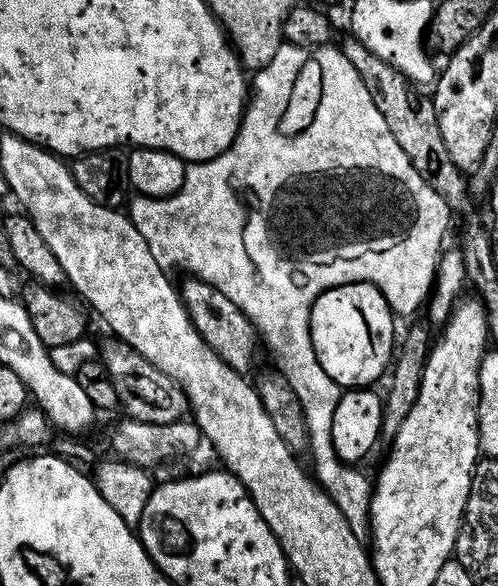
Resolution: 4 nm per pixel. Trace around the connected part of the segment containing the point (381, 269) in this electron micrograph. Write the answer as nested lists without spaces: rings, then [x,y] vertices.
[[[285,42],[278,50],[278,54],[274,54],[274,62],[270,62],[270,66],[255,73],[244,120],[240,124],[240,133],[236,135],[230,150],[226,150],[226,154],[205,164],[191,165],[178,195],[165,200],[151,200],[148,196],[137,195],[135,199],[131,201],[132,225],[136,227],[138,234],[142,234],[142,238],[146,238],[146,246],[150,246],[150,254],[154,254],[158,266],[162,266],[165,270],[177,268],[180,272],[188,272],[184,274],[189,277],[206,281],[222,294],[226,294],[226,298],[230,298],[234,306],[238,306],[252,319],[263,343],[264,340],[268,343],[269,350],[280,362],[279,371],[283,372],[290,386],[294,386],[294,394],[298,394],[302,410],[306,410],[306,426],[310,434],[310,460],[316,463],[315,479],[329,498],[337,506],[342,506],[342,514],[350,516],[350,522],[354,522],[353,530],[358,530],[358,533],[370,532],[370,526],[362,524],[370,524],[366,519],[366,508],[372,508],[373,481],[371,479],[368,481],[360,470],[345,464],[338,450],[334,450],[334,413],[338,410],[342,389],[339,384],[332,381],[330,374],[326,374],[326,370],[322,370],[318,354],[314,354],[312,341],[314,302],[318,302],[318,298],[326,290],[334,290],[338,286],[372,284],[378,290],[382,290],[382,294],[388,299],[388,305],[392,307],[397,317],[412,316],[420,307],[421,311],[434,291],[436,270],[440,266],[440,258],[446,248],[444,235],[448,232],[448,223],[454,220],[454,213],[449,210],[446,202],[442,202],[442,198],[438,198],[438,194],[426,182],[424,174],[414,170],[410,158],[406,158],[406,150],[402,150],[402,146],[398,146],[398,138],[390,134],[390,126],[386,126],[382,110],[374,106],[374,98],[370,98],[370,90],[366,90],[366,82],[362,82],[358,70],[350,66],[350,62],[339,47],[299,48]]]

